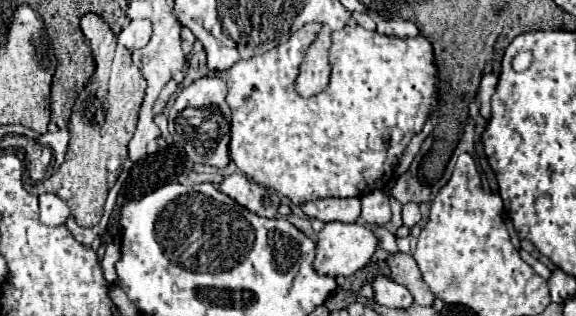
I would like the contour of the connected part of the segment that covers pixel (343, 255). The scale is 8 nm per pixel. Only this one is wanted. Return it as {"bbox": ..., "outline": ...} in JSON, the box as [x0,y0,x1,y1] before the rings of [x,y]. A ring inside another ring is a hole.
{"bbox":[314,222,378,278],"outline":[[[328,222],[316,238],[316,260],[314,260],[314,270],[322,276],[332,276],[332,278],[348,278],[356,270],[360,270],[376,252],[378,238],[374,236],[370,226],[364,226],[360,222],[354,224],[342,224],[342,222]]]}

